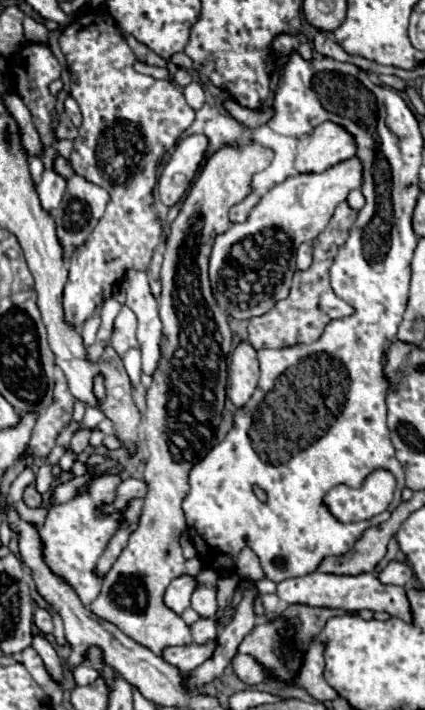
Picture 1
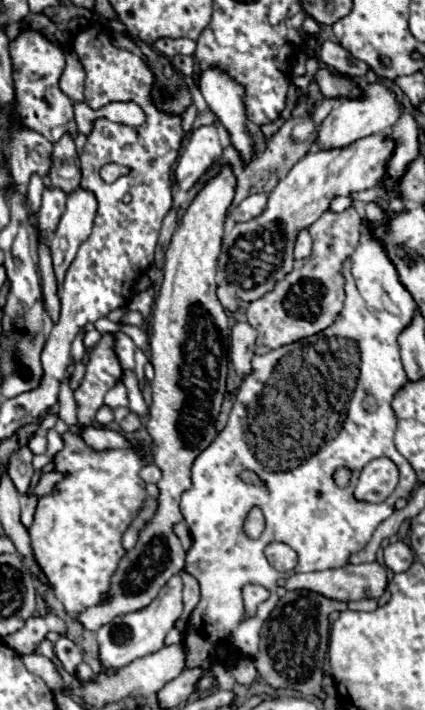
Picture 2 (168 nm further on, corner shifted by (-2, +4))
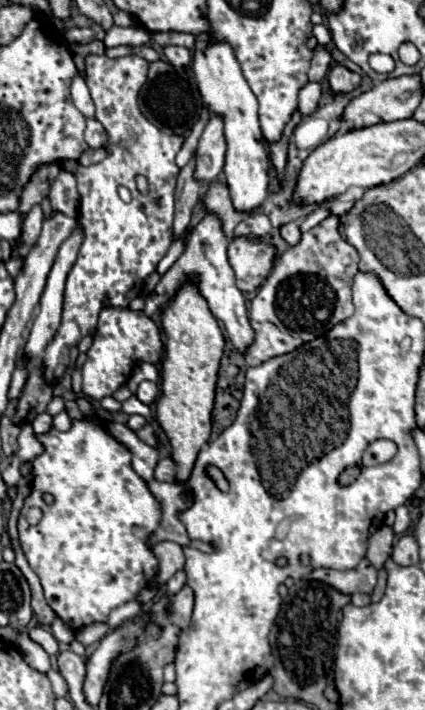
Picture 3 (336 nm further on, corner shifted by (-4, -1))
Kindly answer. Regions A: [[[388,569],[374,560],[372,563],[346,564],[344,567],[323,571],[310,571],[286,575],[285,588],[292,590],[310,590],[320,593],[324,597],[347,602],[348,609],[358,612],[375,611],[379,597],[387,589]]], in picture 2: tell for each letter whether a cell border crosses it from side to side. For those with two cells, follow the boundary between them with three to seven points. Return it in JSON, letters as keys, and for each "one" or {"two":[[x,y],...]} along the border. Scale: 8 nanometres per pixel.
{"A":{"two":[[376,599],[364,597],[347,602]]}}

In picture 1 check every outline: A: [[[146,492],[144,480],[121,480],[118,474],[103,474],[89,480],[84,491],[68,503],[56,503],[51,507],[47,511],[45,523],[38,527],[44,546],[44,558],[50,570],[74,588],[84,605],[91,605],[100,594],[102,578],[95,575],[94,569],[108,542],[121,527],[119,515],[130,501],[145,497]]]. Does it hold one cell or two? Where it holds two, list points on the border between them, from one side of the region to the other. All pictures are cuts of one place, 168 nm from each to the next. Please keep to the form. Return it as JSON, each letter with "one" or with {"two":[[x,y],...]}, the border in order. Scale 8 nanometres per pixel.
{"A":{"two":[[121,480],[113,499],[96,508],[100,516],[118,515]]}}

